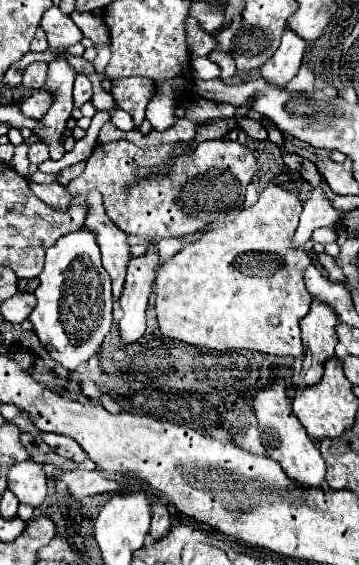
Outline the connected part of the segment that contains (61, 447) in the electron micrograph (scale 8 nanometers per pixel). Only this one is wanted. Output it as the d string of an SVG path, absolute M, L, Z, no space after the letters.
M41 432L39 434L59 456L65 456L65 458L71 458L75 462L83 462L85 460L85 452L81 450L81 446L67 438L67 436L57 436L57 434L51 434L51 432Z

